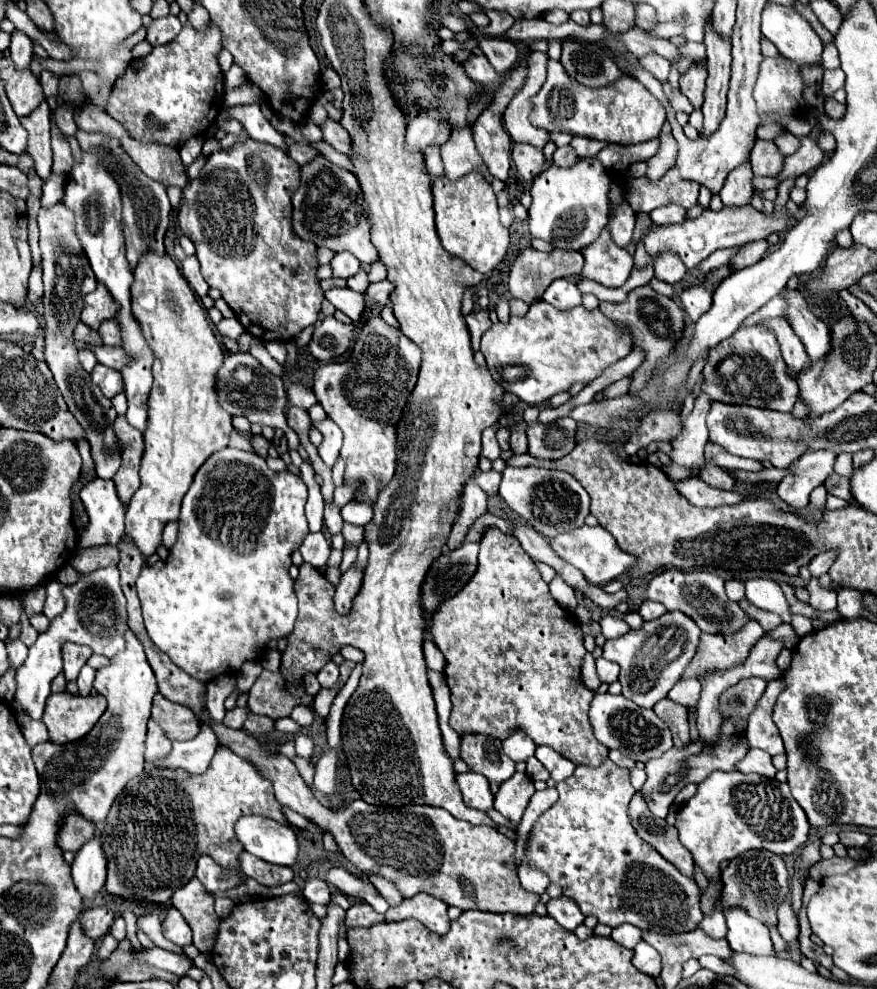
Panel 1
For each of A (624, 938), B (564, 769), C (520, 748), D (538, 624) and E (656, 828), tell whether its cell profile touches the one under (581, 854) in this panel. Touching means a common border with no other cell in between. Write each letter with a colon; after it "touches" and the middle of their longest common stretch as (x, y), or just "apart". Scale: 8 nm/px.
A: touches (630, 924)
B: touches (569, 776)
C: apart
D: touches (591, 765)
E: touches (651, 845)

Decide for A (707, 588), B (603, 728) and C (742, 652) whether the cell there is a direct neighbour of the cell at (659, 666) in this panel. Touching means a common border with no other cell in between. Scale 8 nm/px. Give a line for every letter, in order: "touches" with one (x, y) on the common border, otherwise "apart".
A: touches (688, 616)
B: touches (635, 702)
C: touches (692, 657)

